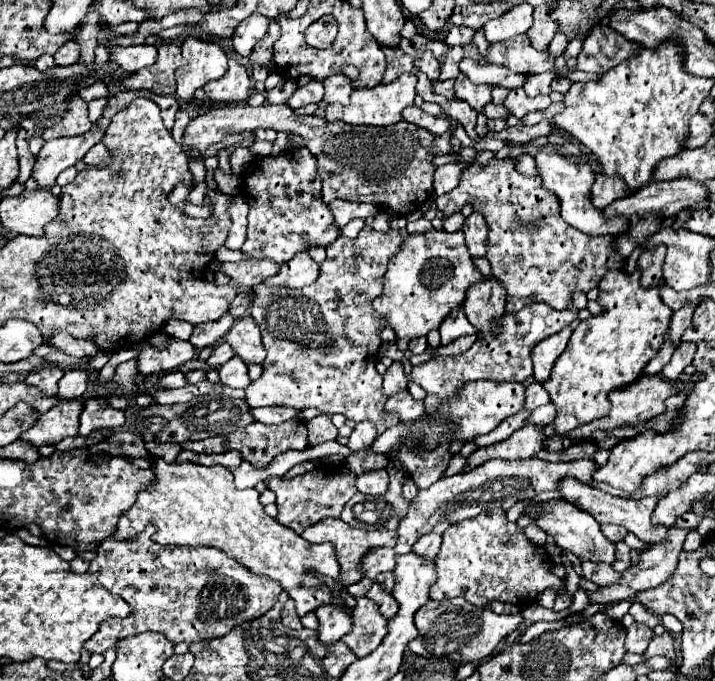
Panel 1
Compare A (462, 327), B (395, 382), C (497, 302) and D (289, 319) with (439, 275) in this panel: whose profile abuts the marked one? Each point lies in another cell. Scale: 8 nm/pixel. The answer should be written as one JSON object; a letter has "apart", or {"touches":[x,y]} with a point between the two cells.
{"A":{"touches":[447,315]},"B":"apart","C":{"touches":[469,288]},"D":{"touches":[383,282]}}

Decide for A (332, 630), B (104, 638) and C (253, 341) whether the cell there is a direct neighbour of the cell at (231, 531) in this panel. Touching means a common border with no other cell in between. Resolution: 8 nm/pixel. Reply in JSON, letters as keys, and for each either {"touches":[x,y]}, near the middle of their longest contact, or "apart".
{"A":{"touches":[327,603]},"B":{"touches":[196,546]},"C":"apart"}

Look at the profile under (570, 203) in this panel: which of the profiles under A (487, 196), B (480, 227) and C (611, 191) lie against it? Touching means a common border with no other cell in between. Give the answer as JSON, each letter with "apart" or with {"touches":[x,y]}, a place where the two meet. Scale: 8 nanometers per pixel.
{"A":{"touches":[565,219]},"B":"apart","C":{"touches":[590,196]}}

